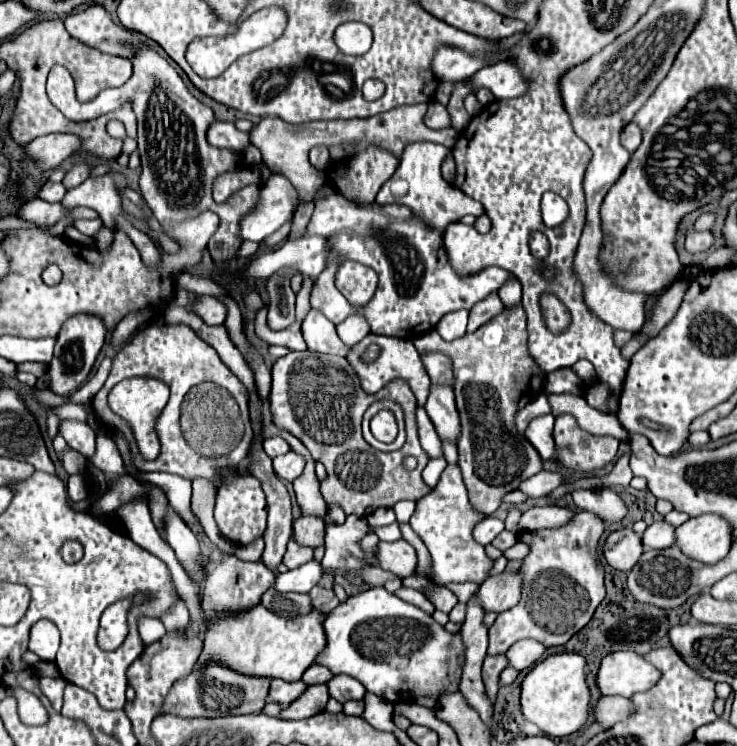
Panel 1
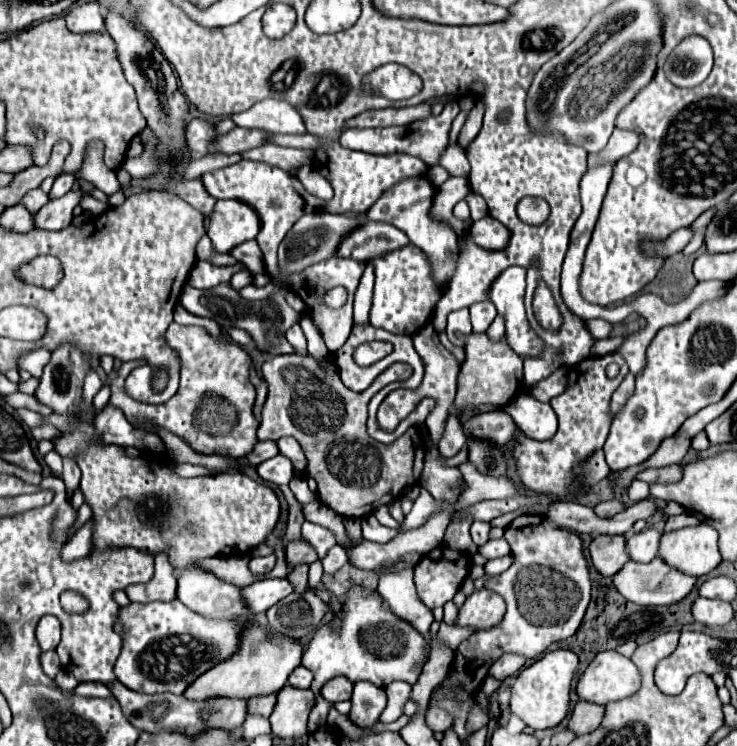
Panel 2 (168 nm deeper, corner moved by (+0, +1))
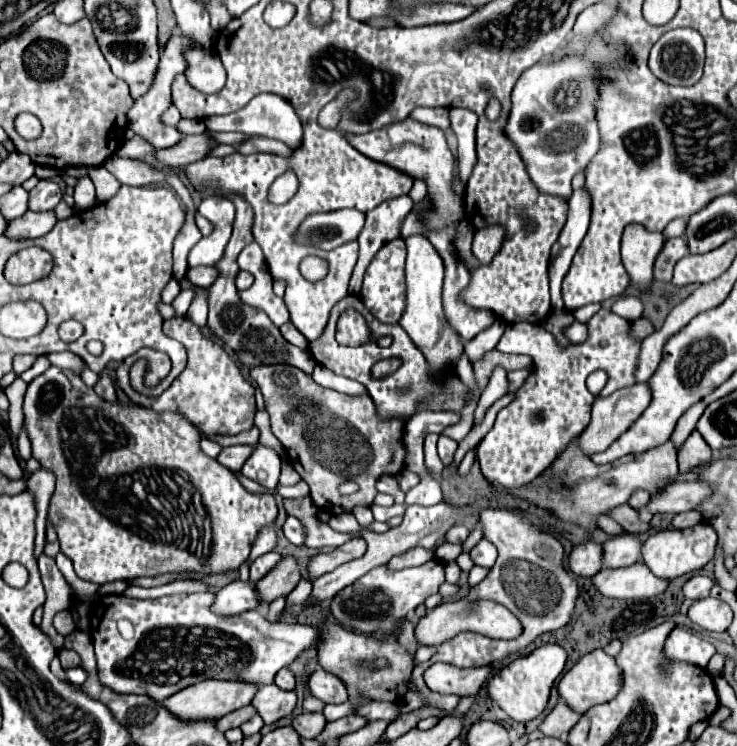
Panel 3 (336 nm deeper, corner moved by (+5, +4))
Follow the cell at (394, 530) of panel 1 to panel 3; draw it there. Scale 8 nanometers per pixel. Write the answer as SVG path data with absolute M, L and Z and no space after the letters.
M356 506L356 510L352 510L352 514L356 516L356 520L360 522L360 526L370 526L374 522L372 512L368 506Z

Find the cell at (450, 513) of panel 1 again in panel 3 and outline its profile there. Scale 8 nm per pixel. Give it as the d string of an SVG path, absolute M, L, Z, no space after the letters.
M432 558L426 564L416 568L400 570L396 574L388 574L386 566L378 566L376 570L370 570L368 574L364 574L364 578L360 578L352 586L346 586L344 590L340 590L334 596L330 612L334 620L346 630L362 632L362 634L386 632L392 628L392 622L396 622L396 618L406 618L408 614L412 614L420 604L424 604L428 596L436 594L444 582L446 582L444 562L440 562L438 558Z

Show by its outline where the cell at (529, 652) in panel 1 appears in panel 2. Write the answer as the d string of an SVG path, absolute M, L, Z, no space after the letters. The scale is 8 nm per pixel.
M511 653L511 655L503 655L501 659L497 659L497 661L489 667L489 675L495 677L495 679L499 679L499 681L503 681L503 679L515 675L523 665L525 665L525 657L513 655L513 653Z

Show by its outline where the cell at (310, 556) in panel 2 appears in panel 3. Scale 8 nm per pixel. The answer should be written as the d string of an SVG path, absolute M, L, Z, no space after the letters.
M282 556L282 560L262 580L256 582L256 590L260 590L260 598L264 598L268 604L278 598L278 594L290 594L300 578L298 560L294 556Z

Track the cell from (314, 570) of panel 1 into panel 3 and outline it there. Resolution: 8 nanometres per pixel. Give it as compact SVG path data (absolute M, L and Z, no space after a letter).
M234 580L216 592L214 610L218 614L240 614L244 610L256 610L260 606L260 594L252 582Z

